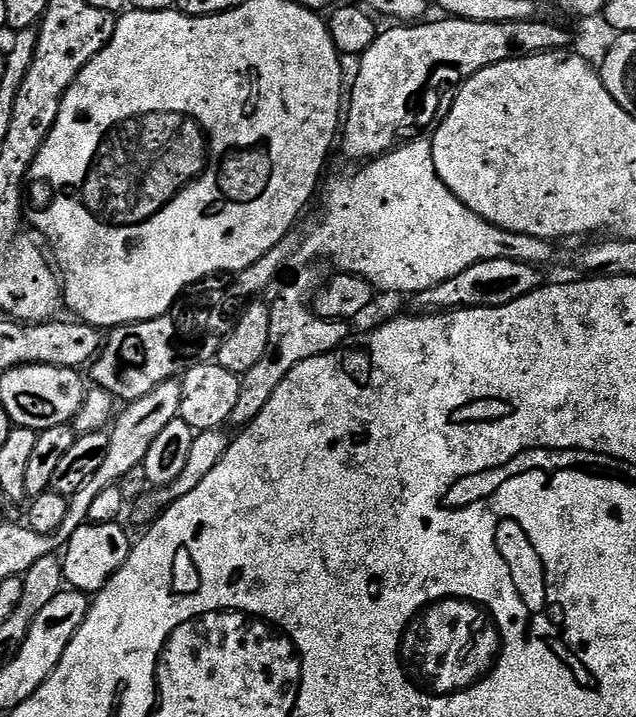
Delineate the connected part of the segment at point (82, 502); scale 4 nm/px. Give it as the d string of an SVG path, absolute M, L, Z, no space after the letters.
M167 380L162 382L162 386L154 386L154 390L150 390L150 394L131 401L125 407L128 409L121 416L119 413L115 417L114 423L108 432L110 450L106 450L106 459L102 462L100 469L95 472L94 478L90 478L90 482L86 482L86 486L80 487L69 499L66 516L68 520L72 520L72 524L82 526L89 523L88 515L90 514L90 505L94 503L94 498L98 498L98 494L102 494L102 490L117 487L120 480L130 470L143 465L146 453L149 452L154 438L158 438L158 434L162 434L162 430L166 430L166 426L170 426L170 422L177 420L181 406L182 386L180 380Z

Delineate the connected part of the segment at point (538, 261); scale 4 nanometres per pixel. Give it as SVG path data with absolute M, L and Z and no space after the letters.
M412 138L407 142L401 143L399 148L395 148L393 152L387 152L384 156L377 156L376 159L367 161L363 165L361 172L356 172L353 176L344 176L341 180L332 180L323 189L324 192L324 213L320 216L320 221L309 231L304 237L304 244L301 246L298 256L304 260L329 260L340 272L349 272L355 276L361 276L371 282L373 289L384 292L408 292L407 294L415 294L422 290L430 290L434 286L438 286L442 282L446 282L450 278L454 278L458 274L462 274L462 270L470 270L470 266L474 266L478 262L486 262L494 258L502 258L503 260L523 260L525 264L532 264L541 270L547 269L547 264L552 264L556 260L557 245L551 240L543 240L542 238L534 238L526 234L518 234L510 230L502 230L495 228L489 220L483 220L478 214L474 214L474 210L464 207L464 203L458 199L453 192L442 182L442 178L438 174L438 170L434 166L434 150L432 149L431 139Z

